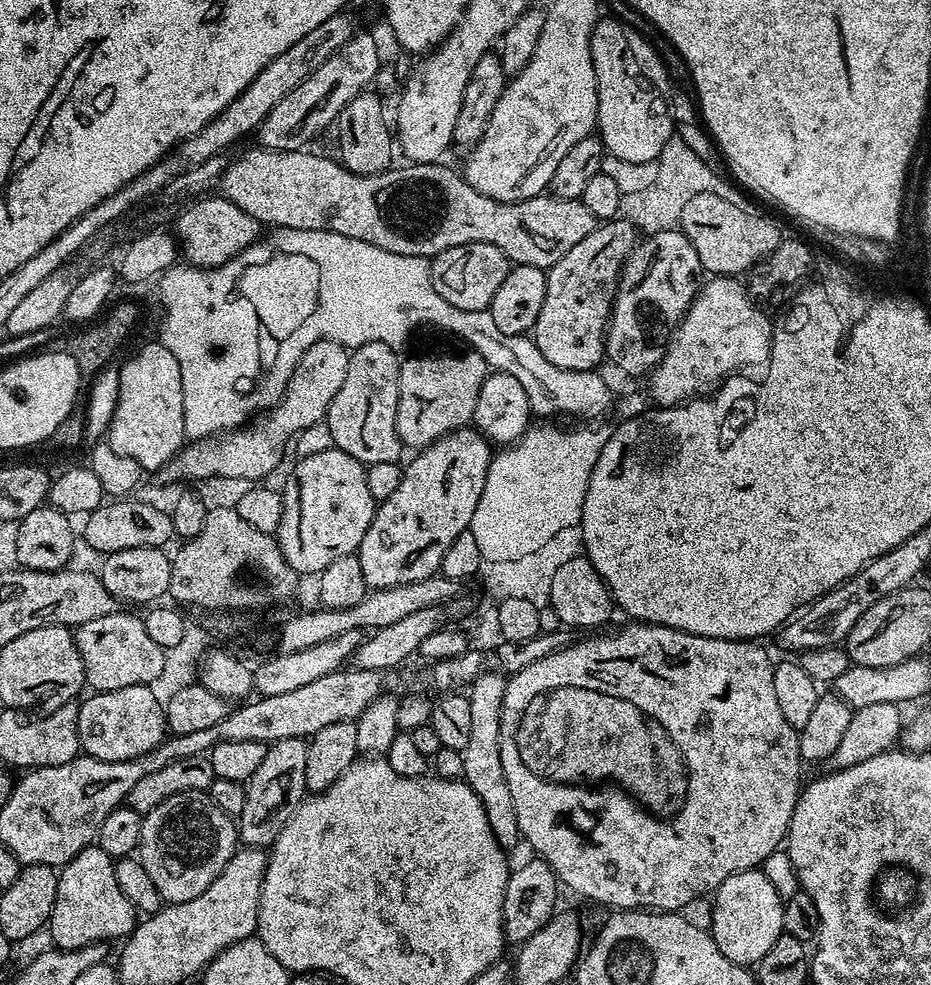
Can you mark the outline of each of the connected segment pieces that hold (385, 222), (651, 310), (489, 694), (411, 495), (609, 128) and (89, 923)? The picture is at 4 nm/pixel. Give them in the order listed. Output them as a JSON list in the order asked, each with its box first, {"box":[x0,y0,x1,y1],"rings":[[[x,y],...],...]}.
[{"box":[218,146,598,270],"rings":[[[253,146],[245,156],[238,157],[233,164],[231,161],[225,167],[224,174],[218,181],[218,188],[227,200],[234,202],[234,206],[238,206],[238,210],[246,210],[246,214],[250,214],[250,218],[257,220],[261,226],[271,226],[273,229],[326,230],[334,234],[346,234],[346,238],[358,238],[358,242],[370,242],[370,246],[378,246],[382,250],[390,250],[390,254],[410,254],[411,256],[426,256],[429,258],[442,254],[442,250],[450,250],[454,246],[482,242],[483,244],[498,246],[498,250],[505,252],[513,265],[525,264],[526,266],[534,266],[535,268],[543,268],[545,270],[553,268],[563,256],[570,254],[570,250],[574,250],[574,246],[578,246],[578,242],[582,242],[582,238],[586,238],[586,234],[590,234],[598,226],[596,216],[590,214],[590,210],[586,210],[586,206],[579,199],[557,200],[551,194],[541,194],[529,200],[519,200],[513,204],[498,204],[496,200],[478,194],[478,190],[474,190],[474,186],[466,183],[463,175],[457,169],[455,172],[454,169],[447,168],[444,162],[433,162],[430,164],[413,164],[408,162],[403,166],[405,168],[393,166],[386,172],[359,176],[345,168],[339,159],[332,157],[331,160],[328,156],[315,156],[312,150],[270,152],[267,148]]]},{"box":[604,230,702,377],"rings":[[[679,230],[654,232],[645,235],[633,248],[628,261],[620,272],[620,283],[616,285],[616,296],[612,299],[612,314],[608,318],[608,327],[604,338],[604,350],[607,359],[613,360],[628,376],[647,377],[658,366],[668,347],[669,339],[680,319],[688,313],[688,307],[702,287],[702,269],[694,246]]]},{"box":[461,671,522,850],"rings":[[[481,671],[471,681],[469,688],[472,689],[467,689],[466,692],[470,702],[471,729],[470,742],[466,742],[464,751],[461,752],[464,771],[462,779],[483,802],[494,834],[500,839],[500,845],[505,850],[512,850],[516,843],[521,843],[522,837],[518,830],[518,814],[514,814],[514,797],[511,796],[510,786],[506,782],[506,770],[502,770],[502,702],[508,680],[499,671],[488,671]]]},{"box":[358,426,494,589],"rings":[[[465,426],[448,432],[427,448],[419,449],[416,456],[402,468],[402,482],[390,498],[379,501],[370,530],[362,538],[358,555],[362,562],[362,574],[369,589],[402,586],[406,582],[418,582],[422,578],[437,575],[442,562],[442,554],[450,547],[450,542],[458,534],[469,531],[478,498],[482,498],[482,486],[486,486],[486,474],[494,455],[493,445],[475,427]]]},{"box":[590,19,674,164],"rings":[[[597,19],[595,26],[592,27],[590,34],[590,58],[594,62],[594,78],[598,86],[598,110],[596,111],[596,128],[607,155],[614,158],[620,158],[626,164],[640,164],[650,162],[652,159],[658,158],[662,152],[662,146],[666,146],[666,142],[674,134],[672,128],[672,116],[668,113],[668,72],[664,69],[664,64],[660,61],[660,56],[635,32],[632,28],[627,28],[624,24],[619,24],[616,20]]]},{"box":[46,846,138,950],"rings":[[[99,846],[83,848],[69,864],[59,869],[58,890],[60,894],[54,898],[54,910],[46,925],[46,932],[52,935],[51,943],[61,950],[78,950],[82,946],[103,944],[105,942],[123,941],[138,923],[138,913],[135,906],[122,894],[118,882],[114,878],[116,869],[113,857],[106,854]]]}]

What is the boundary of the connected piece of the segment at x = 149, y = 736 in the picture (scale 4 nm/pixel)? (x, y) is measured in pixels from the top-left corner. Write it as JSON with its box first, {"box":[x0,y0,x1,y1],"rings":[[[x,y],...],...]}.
{"box":[78,684,166,762],"rings":[[[146,684],[92,692],[79,701],[78,734],[83,755],[106,762],[136,760],[166,739],[166,708]]]}

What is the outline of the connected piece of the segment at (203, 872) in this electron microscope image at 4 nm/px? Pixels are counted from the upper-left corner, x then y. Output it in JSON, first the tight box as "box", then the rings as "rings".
{"box":[138,791,238,904],"rings":[[[207,791],[174,794],[143,813],[143,818],[138,859],[158,886],[161,901],[177,904],[198,898],[238,850],[237,821],[226,815]]]}

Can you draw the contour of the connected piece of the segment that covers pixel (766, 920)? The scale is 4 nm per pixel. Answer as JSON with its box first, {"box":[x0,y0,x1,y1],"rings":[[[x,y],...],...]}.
{"box":[710,870,784,966],"rings":[[[749,870],[728,876],[716,888],[714,899],[710,931],[718,950],[732,964],[755,966],[784,932],[784,901],[778,890],[770,886],[770,878],[766,878],[763,870]]]}

